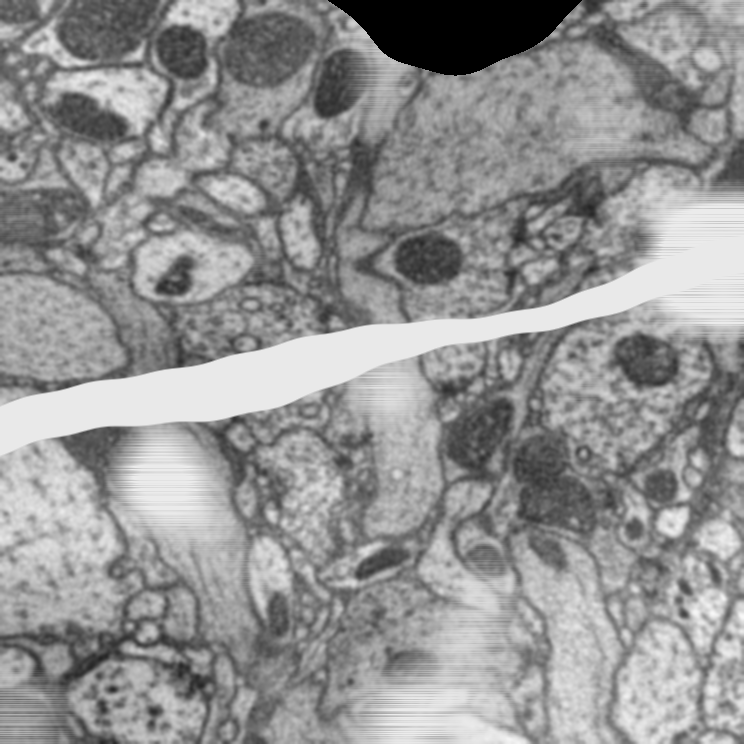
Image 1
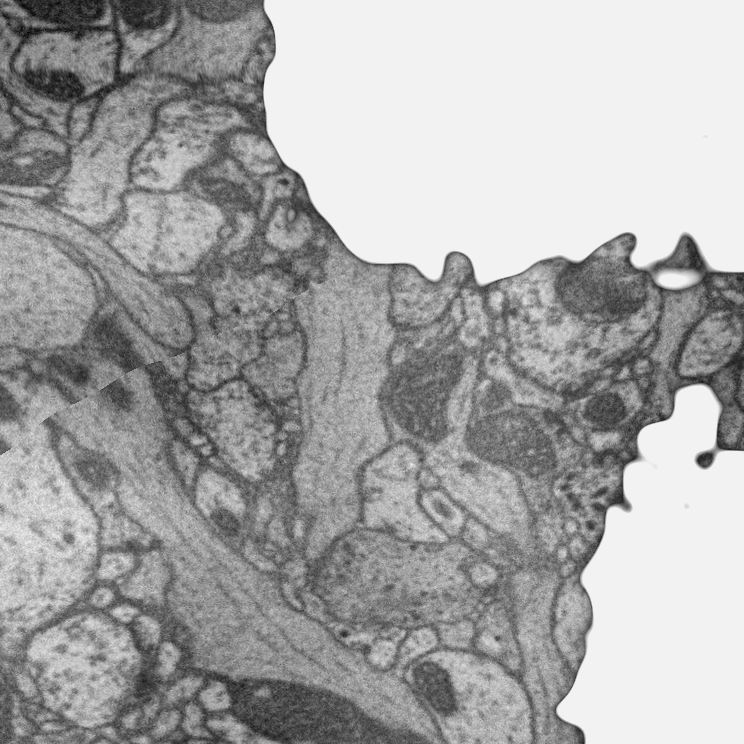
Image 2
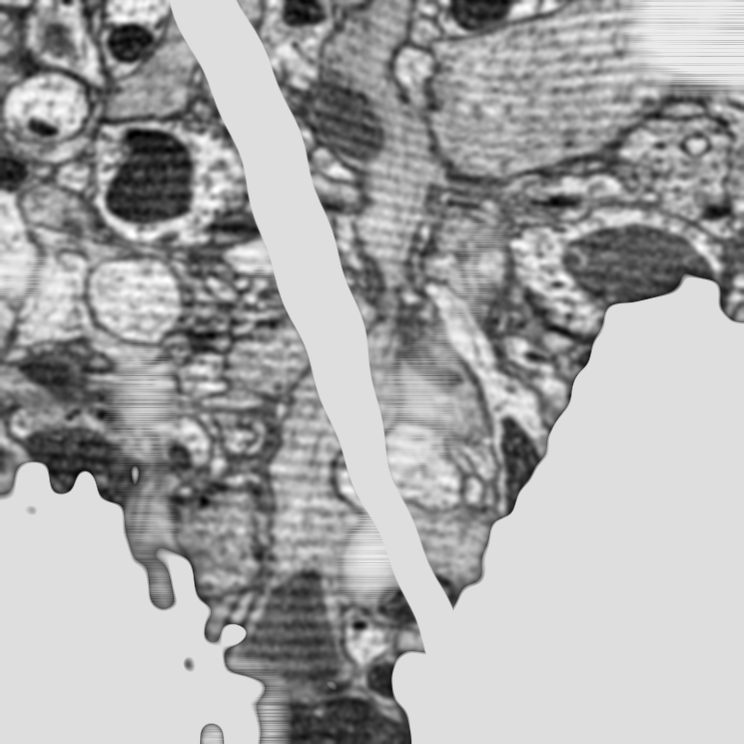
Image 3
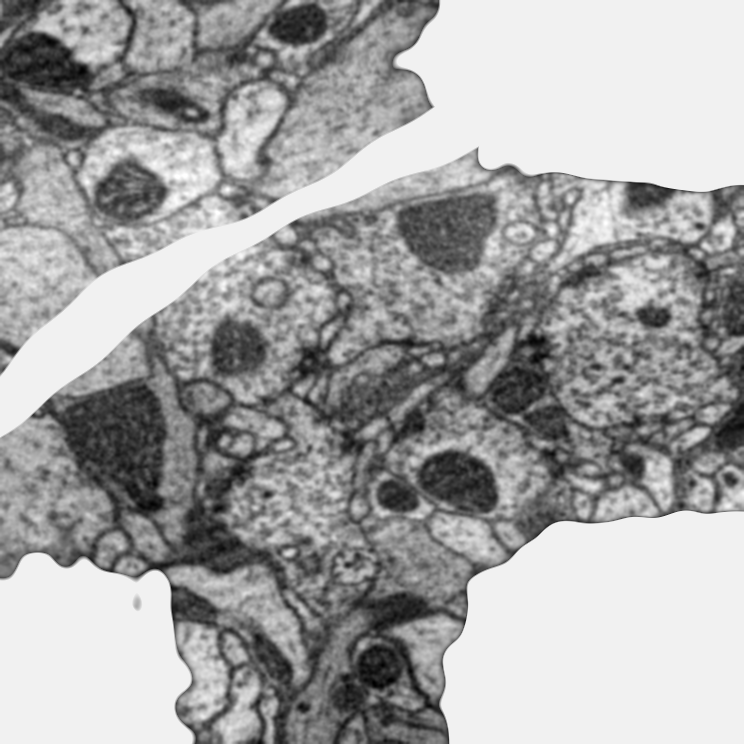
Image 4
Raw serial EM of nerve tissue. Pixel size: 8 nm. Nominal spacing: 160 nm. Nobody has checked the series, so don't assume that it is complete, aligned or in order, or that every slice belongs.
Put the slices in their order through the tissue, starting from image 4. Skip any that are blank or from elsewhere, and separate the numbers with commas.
4, 1, 2, 3

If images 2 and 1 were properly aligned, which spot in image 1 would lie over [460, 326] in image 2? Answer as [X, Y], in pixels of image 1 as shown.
[494, 382]

